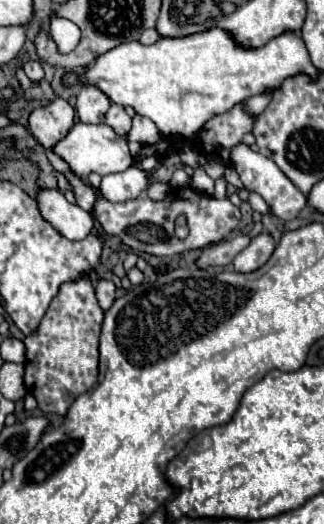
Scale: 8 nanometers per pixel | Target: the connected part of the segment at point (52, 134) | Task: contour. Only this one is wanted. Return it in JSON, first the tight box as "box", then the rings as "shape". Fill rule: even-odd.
{"box":[29,97,75,147],"shape":[[[55,97],[49,105],[37,107],[29,115],[31,135],[45,147],[53,147],[75,123],[75,111],[63,97]]]}

